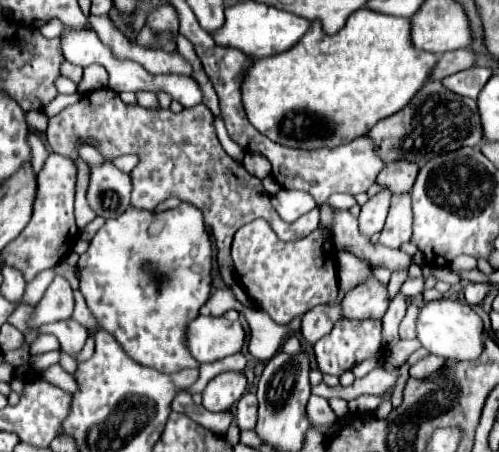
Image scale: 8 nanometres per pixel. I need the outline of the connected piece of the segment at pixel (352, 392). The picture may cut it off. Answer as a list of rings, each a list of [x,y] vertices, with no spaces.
[[[379,366],[377,369],[373,369],[369,375],[365,375],[363,379],[357,379],[351,387],[343,387],[343,385],[329,387],[325,383],[319,383],[319,385],[311,387],[311,393],[319,395],[319,397],[325,397],[325,399],[341,397],[345,401],[351,401],[351,399],[355,399],[355,397],[359,397],[363,393],[382,395],[388,388],[394,388],[397,376],[397,368],[391,372],[387,372],[382,366]]]

